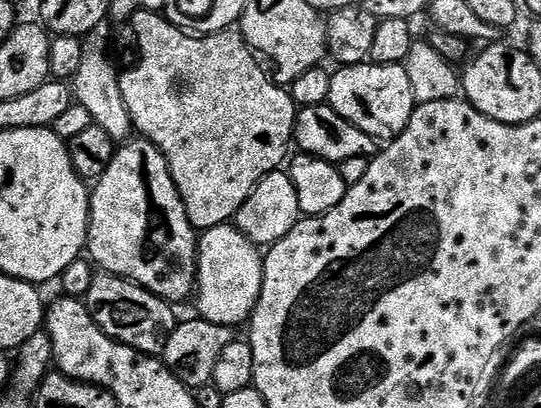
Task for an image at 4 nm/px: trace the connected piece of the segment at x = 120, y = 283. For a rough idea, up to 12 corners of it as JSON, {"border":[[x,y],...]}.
{"border":[[98,272],[83,300],[108,337],[164,354],[174,306]]}

